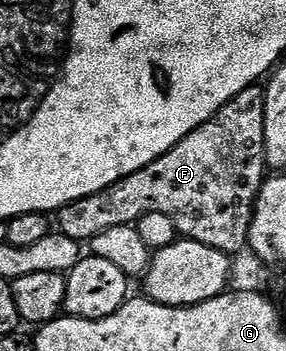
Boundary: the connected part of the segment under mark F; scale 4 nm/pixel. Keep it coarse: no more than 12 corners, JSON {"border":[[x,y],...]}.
{"border":[[264,86],[55,211],[88,244],[162,212],[236,256],[266,181]]}

